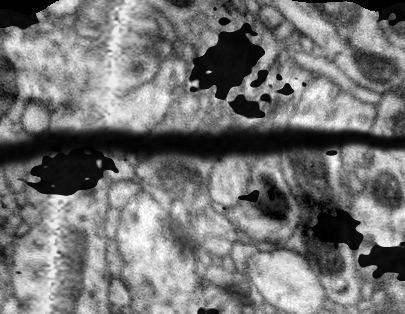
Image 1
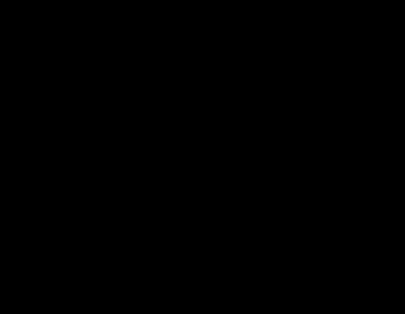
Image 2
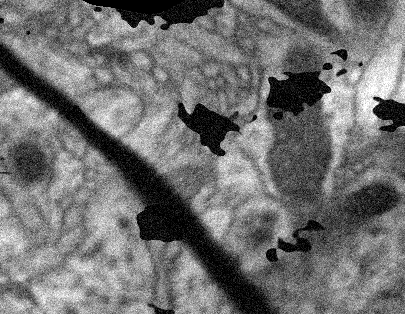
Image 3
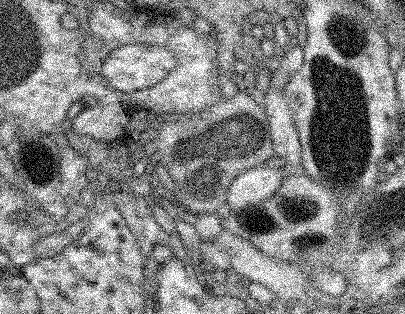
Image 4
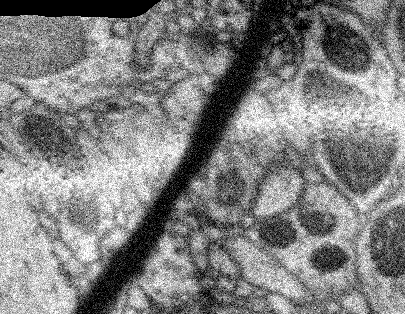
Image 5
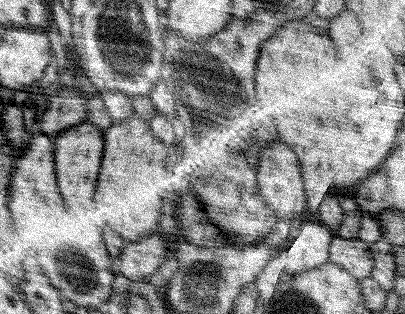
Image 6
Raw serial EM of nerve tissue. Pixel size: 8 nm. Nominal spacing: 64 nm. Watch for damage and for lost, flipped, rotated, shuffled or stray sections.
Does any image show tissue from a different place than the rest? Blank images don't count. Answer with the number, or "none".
6

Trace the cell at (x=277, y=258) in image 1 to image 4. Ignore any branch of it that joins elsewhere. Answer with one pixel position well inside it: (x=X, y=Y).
(x=290, y=284)

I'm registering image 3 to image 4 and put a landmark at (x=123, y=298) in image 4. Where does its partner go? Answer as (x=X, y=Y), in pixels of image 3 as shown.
(x=137, y=308)

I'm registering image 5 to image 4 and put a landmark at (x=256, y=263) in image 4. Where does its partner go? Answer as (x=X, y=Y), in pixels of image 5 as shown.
(x=274, y=275)

